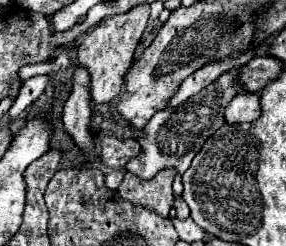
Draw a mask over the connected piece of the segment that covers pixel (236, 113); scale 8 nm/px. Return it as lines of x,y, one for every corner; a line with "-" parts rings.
244,92
236,96
228,108
226,108
226,122
228,124
242,124
242,122
254,122
262,114
260,108
260,96
252,92

